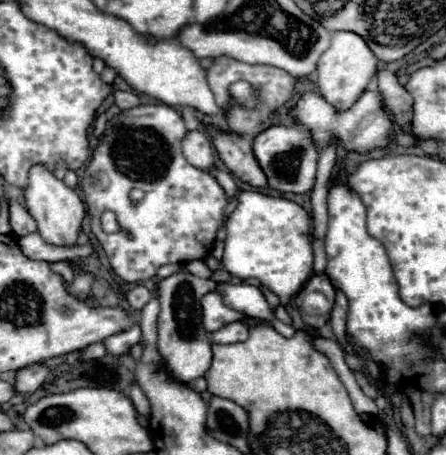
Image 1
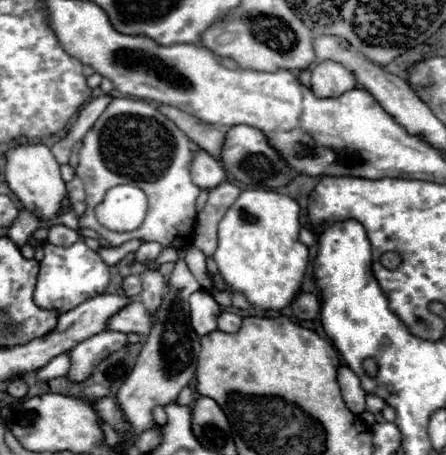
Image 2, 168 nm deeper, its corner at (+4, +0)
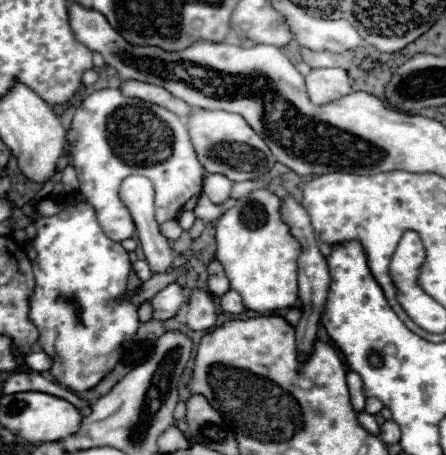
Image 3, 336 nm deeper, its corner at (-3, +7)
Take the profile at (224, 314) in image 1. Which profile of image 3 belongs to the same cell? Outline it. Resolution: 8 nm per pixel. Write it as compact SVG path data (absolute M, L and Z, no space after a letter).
M195 288L189 300L189 312L187 312L187 326L191 330L209 330L217 322L217 310L215 300L209 292Z

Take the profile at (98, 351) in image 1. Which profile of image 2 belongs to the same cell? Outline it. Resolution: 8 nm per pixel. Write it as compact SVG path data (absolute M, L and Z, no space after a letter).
M62 353L62 355L50 359L44 367L40 367L36 371L36 377L40 381L48 381L48 379L54 379L54 377L64 377L68 373L68 369L70 369L70 359L68 359L66 353Z

